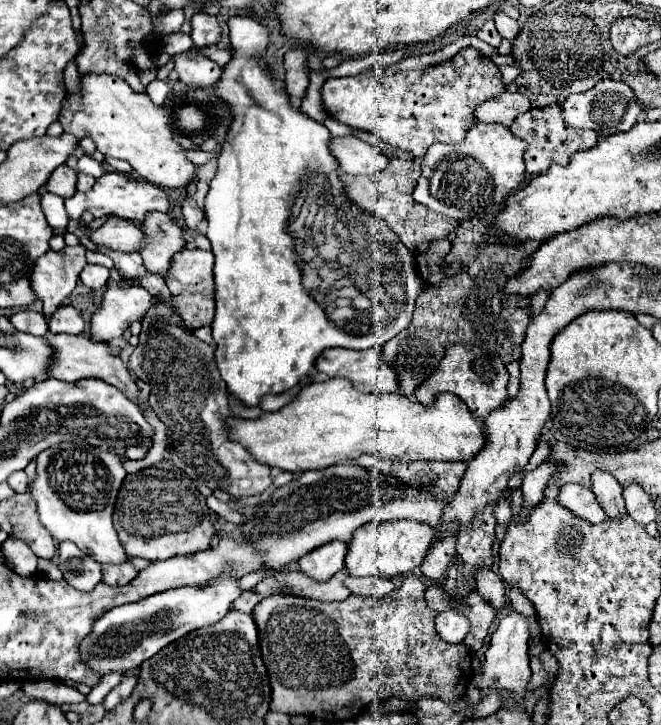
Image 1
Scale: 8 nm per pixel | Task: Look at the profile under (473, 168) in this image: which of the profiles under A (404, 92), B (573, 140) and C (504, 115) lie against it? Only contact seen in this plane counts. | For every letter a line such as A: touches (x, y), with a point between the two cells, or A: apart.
A: touches (449, 143)
B: touches (526, 147)
C: touches (493, 122)

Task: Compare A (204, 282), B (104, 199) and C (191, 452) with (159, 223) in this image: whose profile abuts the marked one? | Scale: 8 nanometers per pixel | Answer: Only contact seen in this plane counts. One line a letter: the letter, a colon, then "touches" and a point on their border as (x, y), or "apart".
A: touches (172, 257)
B: touches (154, 211)
C: touches (145, 267)

